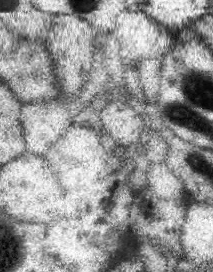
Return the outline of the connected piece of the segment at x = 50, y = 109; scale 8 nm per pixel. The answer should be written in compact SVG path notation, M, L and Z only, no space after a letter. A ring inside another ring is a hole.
M59 99L25 103L19 117L24 142L29 153L45 155L75 122L68 111L67 102Z

